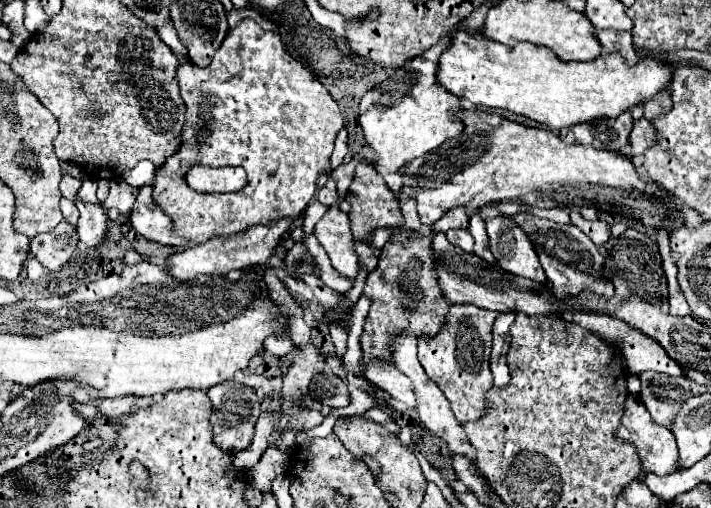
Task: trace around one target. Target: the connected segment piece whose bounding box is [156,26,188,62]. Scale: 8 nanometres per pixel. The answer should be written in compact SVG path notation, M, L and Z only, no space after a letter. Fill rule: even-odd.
M165 26L156 29L160 38L169 46L180 62L184 62L188 56L187 49L179 40L178 34L173 26Z

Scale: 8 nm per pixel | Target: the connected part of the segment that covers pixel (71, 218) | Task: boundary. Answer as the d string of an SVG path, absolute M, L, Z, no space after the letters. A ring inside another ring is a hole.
M63 198L61 200L61 212L63 212L63 216L65 216L65 220L69 222L69 224L75 224L77 222L77 218L79 218L79 210L77 210L77 206L75 206L75 202L73 200L67 200L67 198Z

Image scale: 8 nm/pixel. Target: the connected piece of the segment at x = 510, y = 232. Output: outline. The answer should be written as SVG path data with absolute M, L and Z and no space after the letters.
M499 214L495 218L487 218L487 234L491 252L503 270L537 282L547 280L531 240L523 234L523 230L519 230L519 226L515 226L515 222L511 222L511 216Z

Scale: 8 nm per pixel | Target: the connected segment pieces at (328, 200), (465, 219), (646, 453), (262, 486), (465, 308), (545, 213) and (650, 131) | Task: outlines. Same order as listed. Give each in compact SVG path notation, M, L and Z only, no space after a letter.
M329 178L327 184L319 192L319 202L323 202L325 206L331 206L335 202L335 198L337 198L337 188L335 188L335 182Z
M457 206L457 208L447 210L447 212L443 214L443 218L435 222L433 230L445 232L447 228L467 228L467 224L469 224L469 216L467 216L465 208L463 208L463 206Z
M629 396L629 402L627 402L627 408L625 408L617 436L625 438L625 440L629 438L639 448L639 456L643 460L645 472L657 472L657 474L663 472L667 476L667 474L679 470L679 448L677 448L675 436L671 434L669 428L663 428L663 426L653 422L649 410L639 402L637 396Z
M275 444L269 446L263 454L263 458L259 460L259 464L255 464L251 470L249 470L249 482L253 488L259 488L259 490L267 490L273 482L273 478L277 474L283 474L287 472L287 456L283 450L279 450Z
M451 304L445 322L441 326L441 332L437 336L421 336L419 338L419 362L429 374L429 378L443 390L447 400L451 402L451 410L459 422L475 420L485 410L485 392L493 386L493 376L489 368L489 356L491 356L491 344L493 344L493 322L499 312L483 310L479 306L471 304Z
M527 206L531 214L539 216L539 218L547 218L547 220L553 220L553 222L559 222L559 224L567 224L569 222L569 212L561 210L561 208L551 208L551 210L541 210L541 208L533 208L533 206Z
M641 118L633 124L629 138L631 138L631 156L639 156L655 144L657 134L655 134L655 128L651 128L651 122L647 118Z

